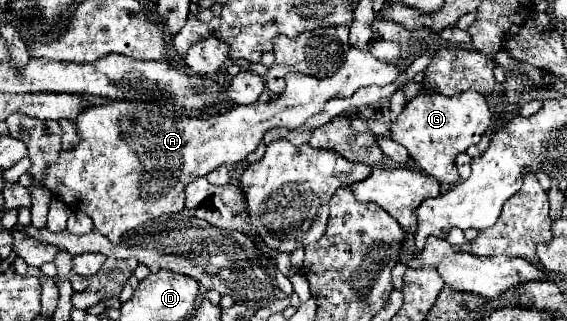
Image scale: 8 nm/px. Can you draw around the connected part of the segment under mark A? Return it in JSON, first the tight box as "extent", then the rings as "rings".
{"extent":[43,47,407,243],"rings":[[[351,47],[347,51],[347,61],[339,67],[339,71],[327,79],[315,79],[303,73],[289,73],[285,77],[285,93],[271,99],[269,103],[253,103],[253,105],[241,105],[233,107],[231,113],[213,117],[213,119],[201,119],[187,115],[179,111],[179,107],[165,105],[165,103],[149,103],[149,101],[111,101],[105,99],[105,103],[87,107],[77,117],[77,129],[79,129],[79,145],[69,151],[61,151],[59,159],[47,167],[43,173],[43,185],[55,195],[61,197],[73,211],[83,213],[91,217],[93,231],[99,231],[101,235],[107,235],[111,243],[119,243],[123,233],[135,229],[139,223],[145,223],[149,219],[183,211],[185,207],[185,187],[197,177],[203,177],[211,171],[215,171],[221,165],[231,165],[245,161],[249,153],[257,149],[257,145],[263,141],[265,131],[275,127],[287,127],[297,129],[301,127],[309,117],[317,115],[323,109],[323,103],[333,97],[351,97],[359,87],[369,85],[389,85],[393,83],[403,71],[407,69],[405,63],[391,63],[377,59],[369,49]]]}

